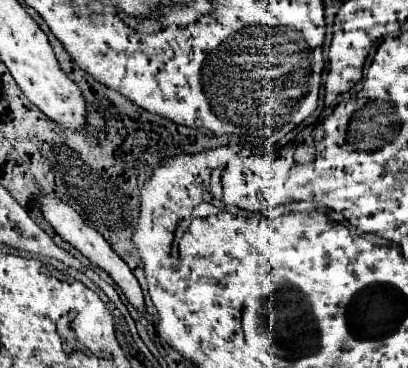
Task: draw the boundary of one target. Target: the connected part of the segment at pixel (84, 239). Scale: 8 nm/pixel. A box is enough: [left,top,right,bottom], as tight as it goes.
[39,193,145,315]

